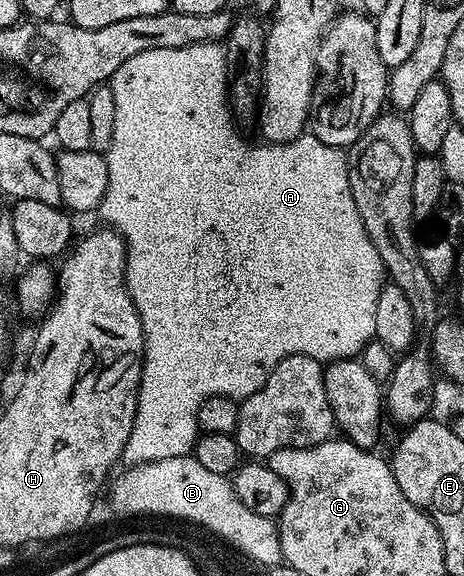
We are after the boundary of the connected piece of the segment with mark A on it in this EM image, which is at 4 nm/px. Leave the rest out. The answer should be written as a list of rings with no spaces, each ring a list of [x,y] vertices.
[[[194,43],[181,49],[149,49],[145,53],[137,53],[137,57],[129,57],[116,69],[113,76],[115,83],[115,128],[111,131],[111,148],[105,151],[107,160],[107,172],[109,181],[107,182],[107,195],[100,201],[97,208],[97,215],[104,219],[106,226],[110,230],[123,236],[127,244],[127,291],[131,294],[135,307],[139,310],[139,316],[143,322],[143,376],[139,379],[139,409],[135,415],[135,428],[129,437],[126,446],[123,447],[122,458],[130,461],[132,464],[152,463],[161,461],[169,457],[181,457],[194,452],[195,440],[199,438],[199,410],[201,405],[209,397],[214,395],[228,395],[230,399],[242,401],[247,399],[257,389],[265,385],[271,370],[277,366],[282,359],[288,359],[290,355],[308,355],[320,361],[334,361],[338,359],[354,359],[362,352],[368,342],[375,339],[375,326],[377,325],[378,301],[385,286],[385,268],[369,233],[361,219],[361,213],[353,199],[353,189],[351,188],[351,169],[349,159],[340,148],[333,145],[325,145],[314,134],[304,133],[292,143],[280,143],[278,145],[262,145],[263,147],[250,147],[241,136],[235,132],[235,123],[231,120],[233,116],[232,108],[229,106],[229,75],[227,79],[227,63],[229,67],[229,55],[226,50],[222,51],[219,43]]]

